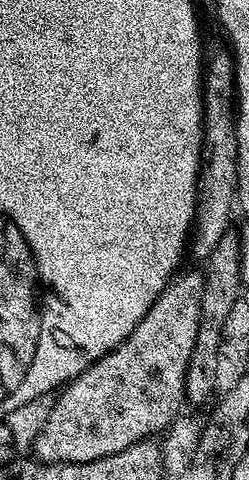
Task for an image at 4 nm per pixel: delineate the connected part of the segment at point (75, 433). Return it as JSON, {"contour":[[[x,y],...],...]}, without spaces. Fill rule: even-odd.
{"contour":[[[198,270],[185,271],[176,274],[167,288],[155,298],[149,313],[145,313],[145,317],[135,326],[133,333],[129,333],[124,343],[82,371],[55,395],[53,409],[41,433],[37,433],[33,448],[34,458],[40,464],[88,463],[101,457],[113,457],[113,453],[121,453],[121,449],[129,449],[129,445],[158,436],[175,422],[181,411],[179,406],[185,403],[183,386],[197,341],[203,296],[202,274]]]}

